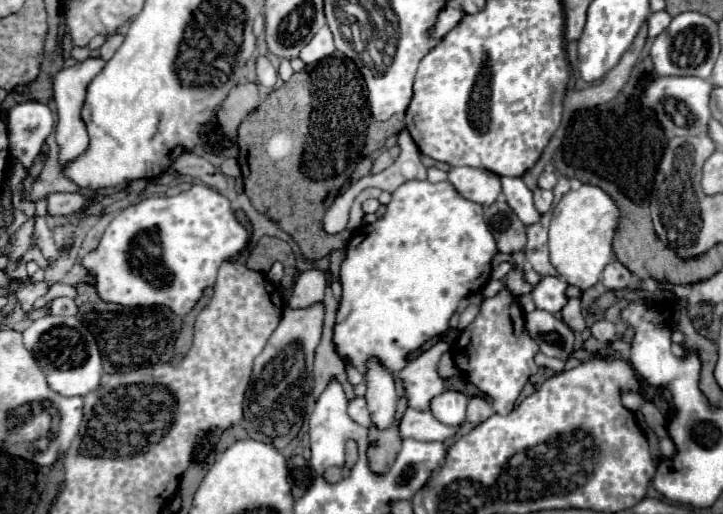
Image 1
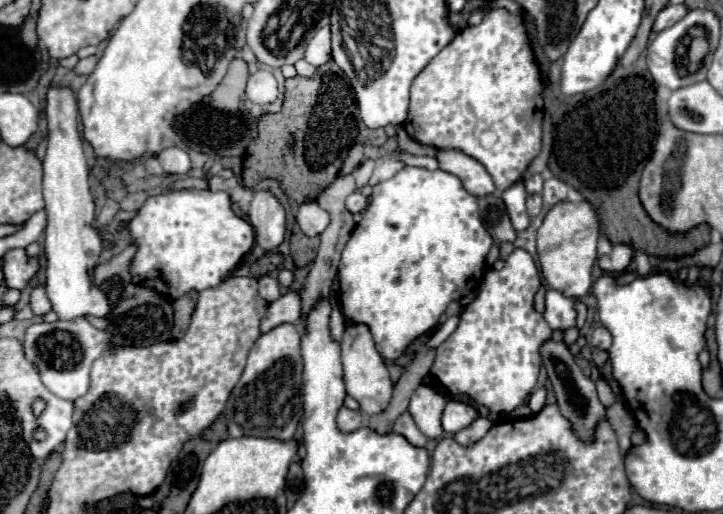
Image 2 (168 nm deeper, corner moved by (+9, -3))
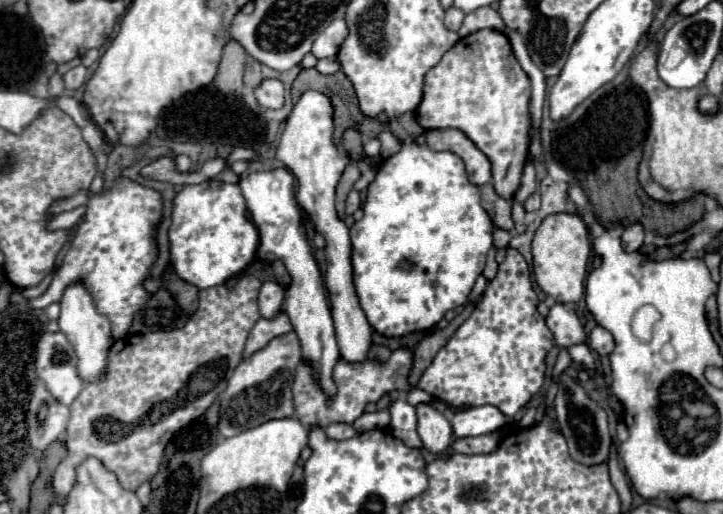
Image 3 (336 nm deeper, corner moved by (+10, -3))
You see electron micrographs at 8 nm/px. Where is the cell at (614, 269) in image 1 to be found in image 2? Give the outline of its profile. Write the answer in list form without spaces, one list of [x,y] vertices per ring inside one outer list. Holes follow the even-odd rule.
[[[614,244],[612,252],[608,256],[600,256],[600,268],[604,272],[622,272],[630,264],[634,256],[634,250],[630,244]]]

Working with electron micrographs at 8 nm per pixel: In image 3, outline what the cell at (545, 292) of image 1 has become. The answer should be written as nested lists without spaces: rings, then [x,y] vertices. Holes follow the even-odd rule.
[[[555,304],[549,310],[549,316],[545,320],[547,320],[547,326],[553,332],[555,342],[559,346],[569,348],[573,344],[581,344],[581,342],[587,340],[585,330],[579,322],[579,316],[575,314],[575,310],[571,310],[565,304]]]

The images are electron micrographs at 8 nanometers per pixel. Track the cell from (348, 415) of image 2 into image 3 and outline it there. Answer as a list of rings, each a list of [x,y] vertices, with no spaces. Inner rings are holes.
[[[333,422],[327,426],[327,436],[335,438],[335,440],[347,440],[353,438],[357,434],[357,430],[353,428],[353,424],[343,424],[343,422]]]

